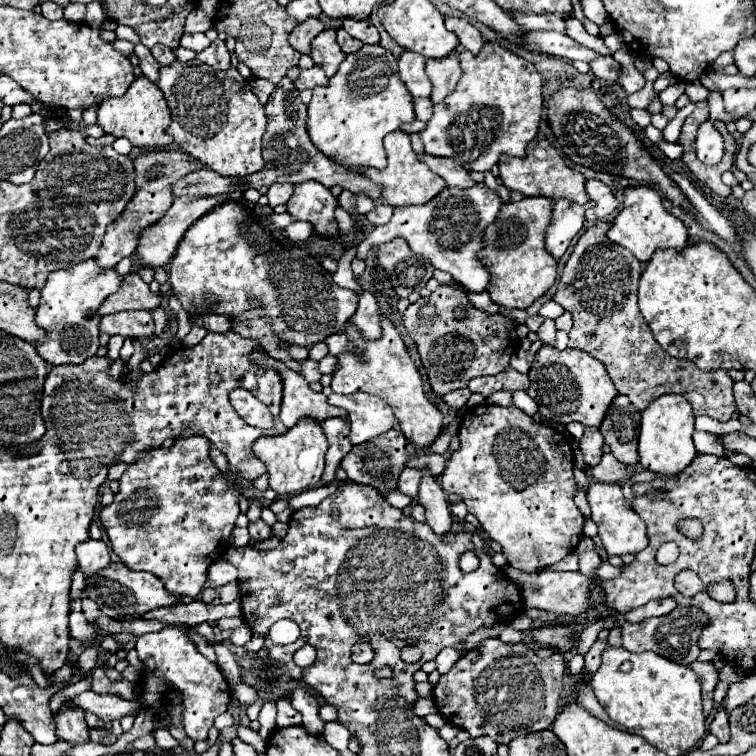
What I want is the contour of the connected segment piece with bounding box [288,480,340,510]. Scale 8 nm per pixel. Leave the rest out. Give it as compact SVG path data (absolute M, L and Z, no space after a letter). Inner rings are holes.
M334 480L330 486L318 486L318 488L310 488L310 490L304 490L304 492L300 492L300 494L296 494L296 496L292 496L290 500L288 500L288 504L290 504L290 508L292 510L300 510L300 508L306 508L306 506L318 506L326 496L330 496L332 492L336 492L338 490L338 480Z

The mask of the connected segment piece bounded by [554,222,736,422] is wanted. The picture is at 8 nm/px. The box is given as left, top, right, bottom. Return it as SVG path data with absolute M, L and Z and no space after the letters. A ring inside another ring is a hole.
M600 222L580 236L554 294L554 300L570 312L574 320L568 346L584 350L600 360L616 390L628 396L640 412L662 394L680 394L690 402L696 416L706 414L714 420L728 422L732 412L736 412L732 396L734 380L726 370L702 372L690 360L668 356L668 352L652 338L638 308L638 280L644 266L632 252L610 242L606 230L608 224Z

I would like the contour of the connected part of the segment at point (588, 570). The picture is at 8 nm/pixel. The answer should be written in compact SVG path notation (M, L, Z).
M587 551L579 555L579 572L589 578L594 578L601 562L602 560L597 552Z

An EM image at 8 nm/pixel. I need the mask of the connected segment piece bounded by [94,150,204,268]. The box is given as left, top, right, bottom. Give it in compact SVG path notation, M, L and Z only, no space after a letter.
M156 150L156 152L148 152L148 154L140 154L134 160L134 168L136 168L136 194L130 200L130 204L126 206L126 210L120 214L118 220L114 220L104 234L102 246L98 250L98 254L94 256L96 264L100 264L100 268L114 268L122 258L132 256L132 252L136 250L136 236L140 236L140 232L144 228L148 228L148 224L154 224L156 220L160 220L160 216L164 216L164 212L170 208L174 194L172 194L172 182L186 176L192 170L202 168L204 164L200 164L198 160L188 158L184 152L168 152L168 150Z

